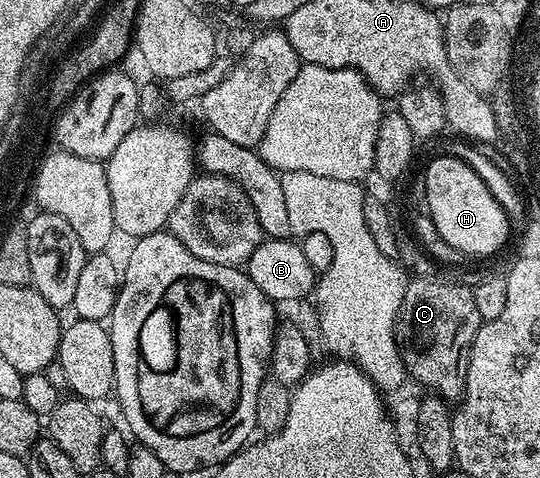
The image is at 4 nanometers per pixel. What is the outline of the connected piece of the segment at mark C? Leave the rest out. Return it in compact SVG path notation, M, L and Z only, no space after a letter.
M412 276L405 287L405 299L401 299L395 324L395 337L399 340L399 352L403 354L408 374L428 385L431 388L428 390L444 401L458 402L465 391L469 355L480 324L475 290L470 284Z

